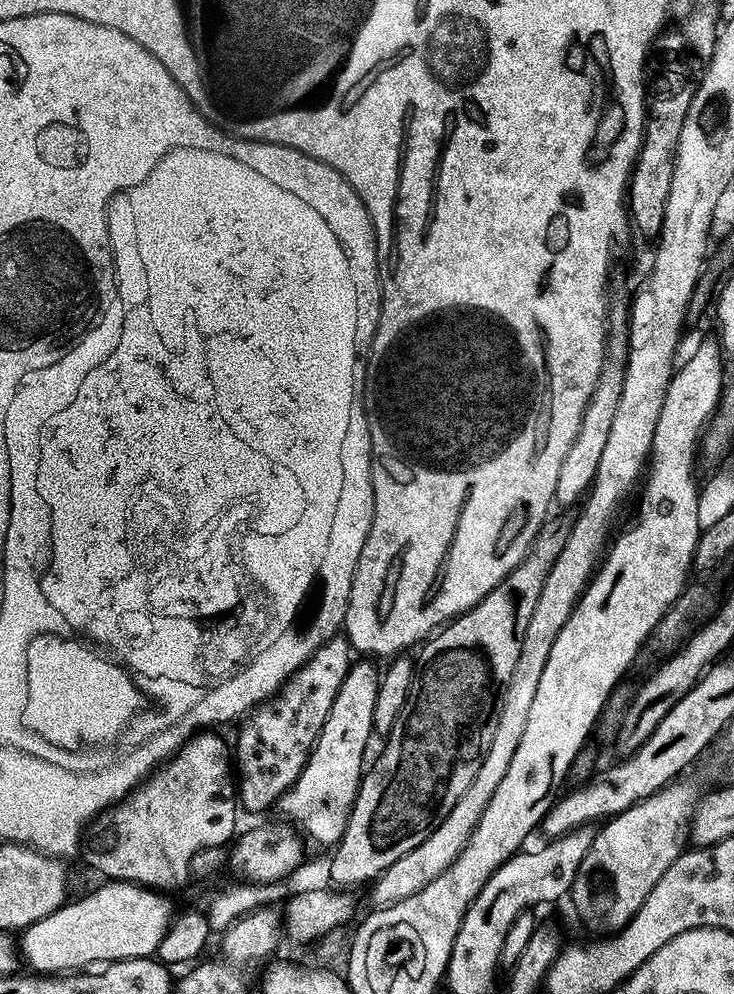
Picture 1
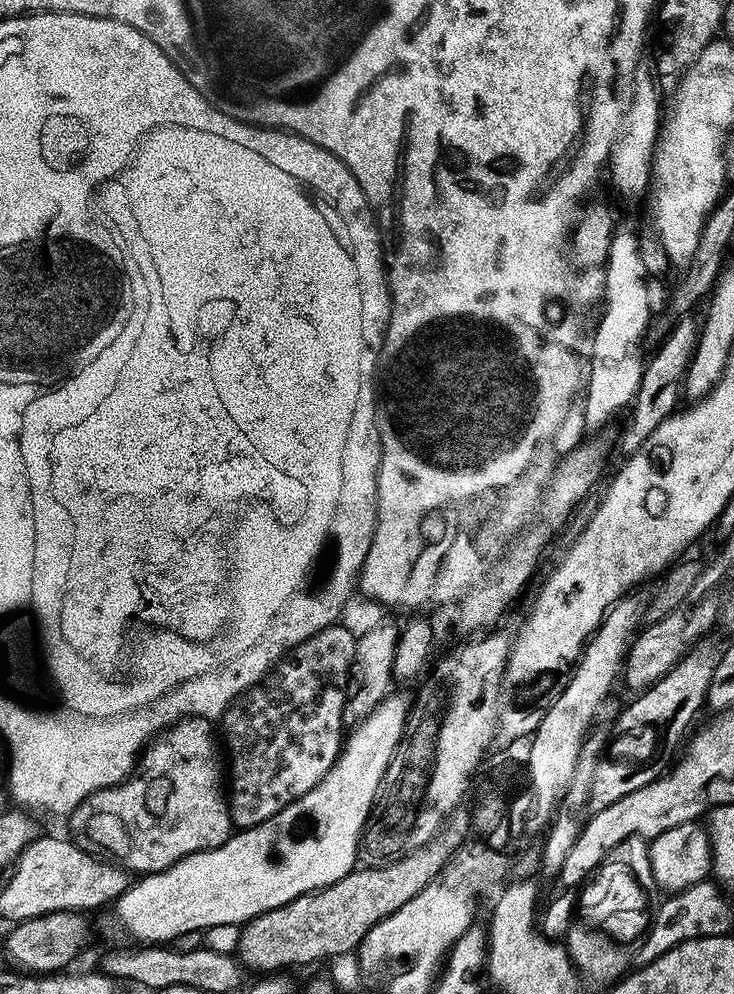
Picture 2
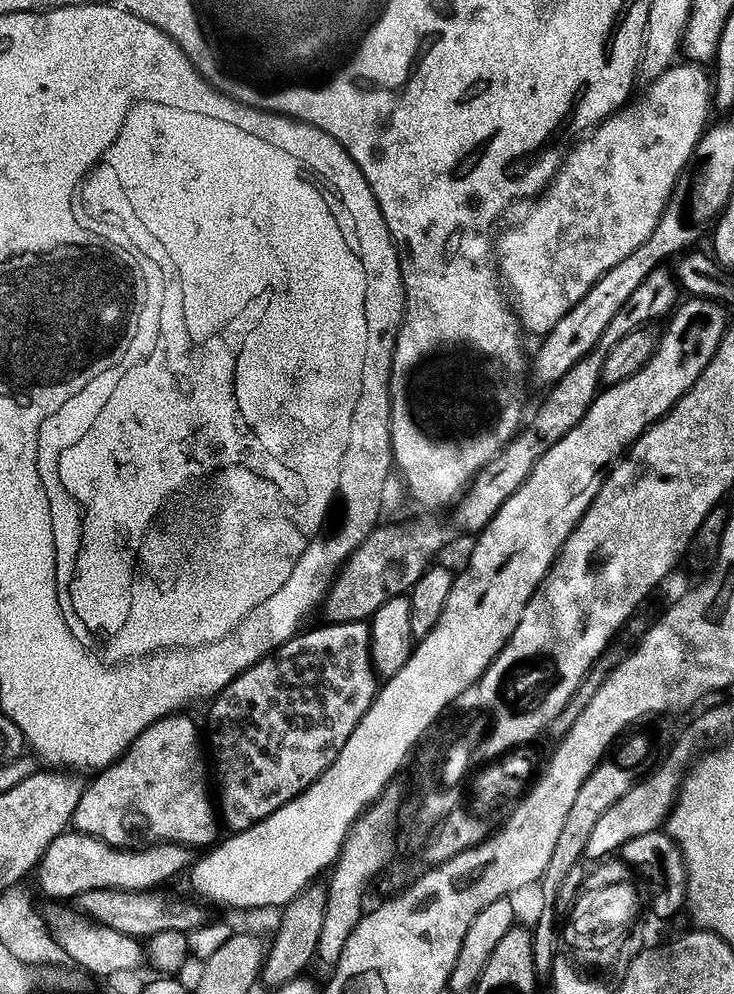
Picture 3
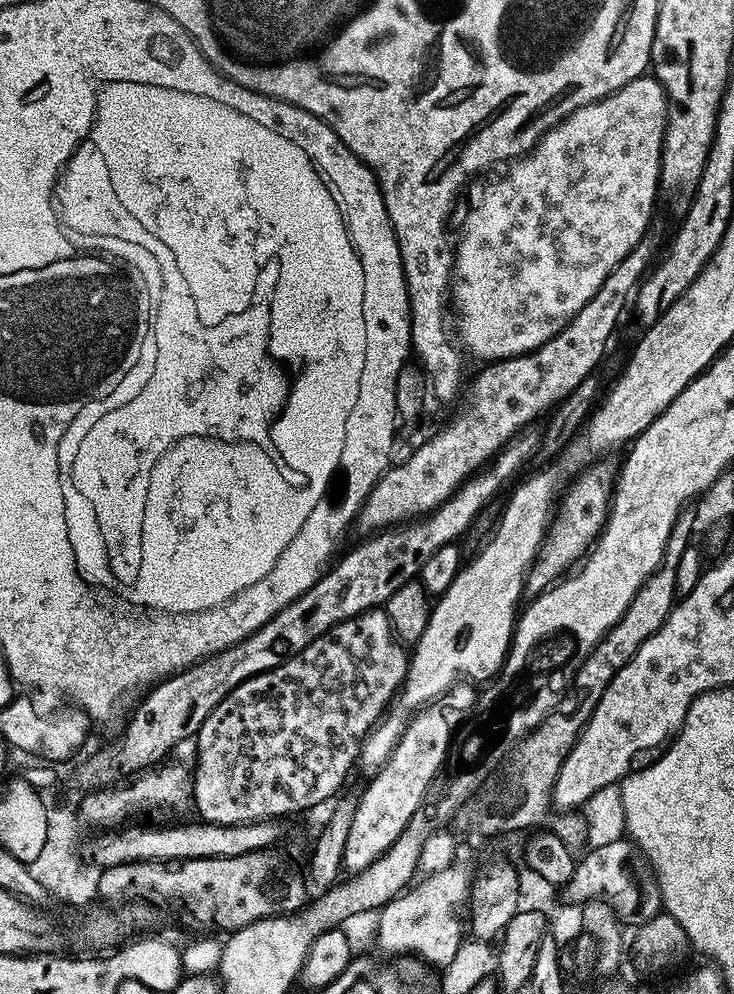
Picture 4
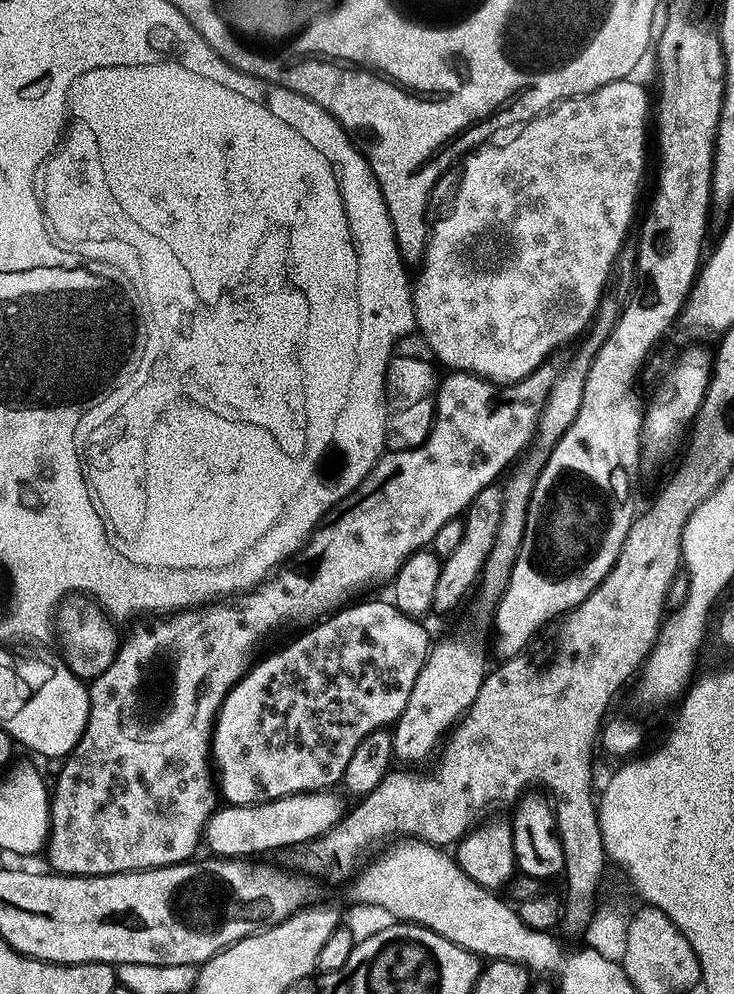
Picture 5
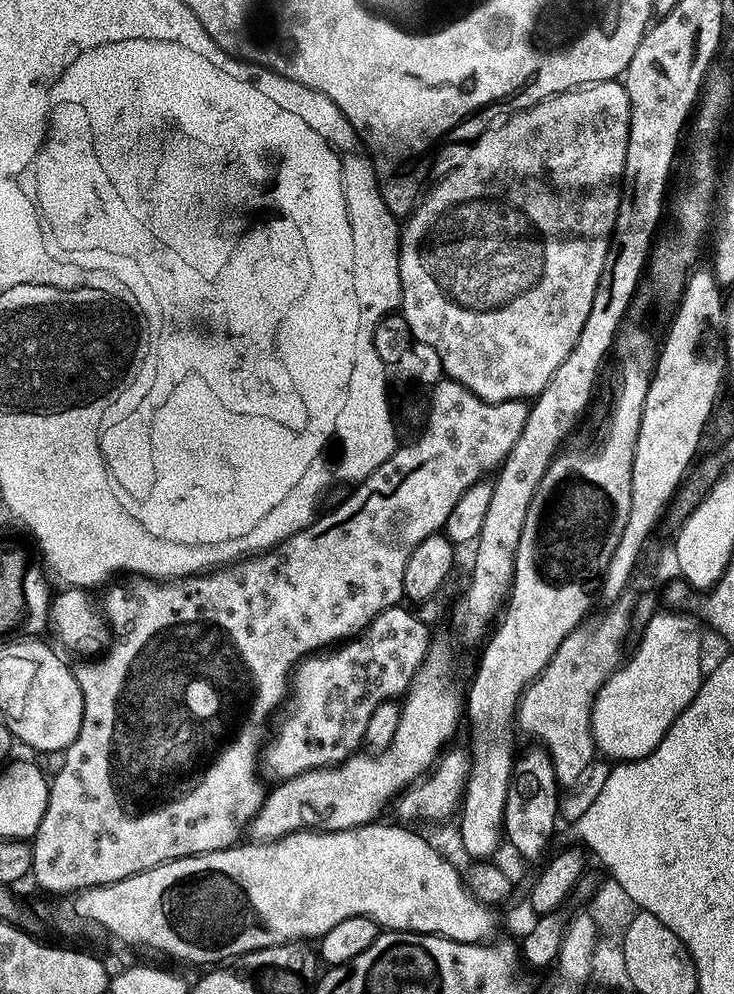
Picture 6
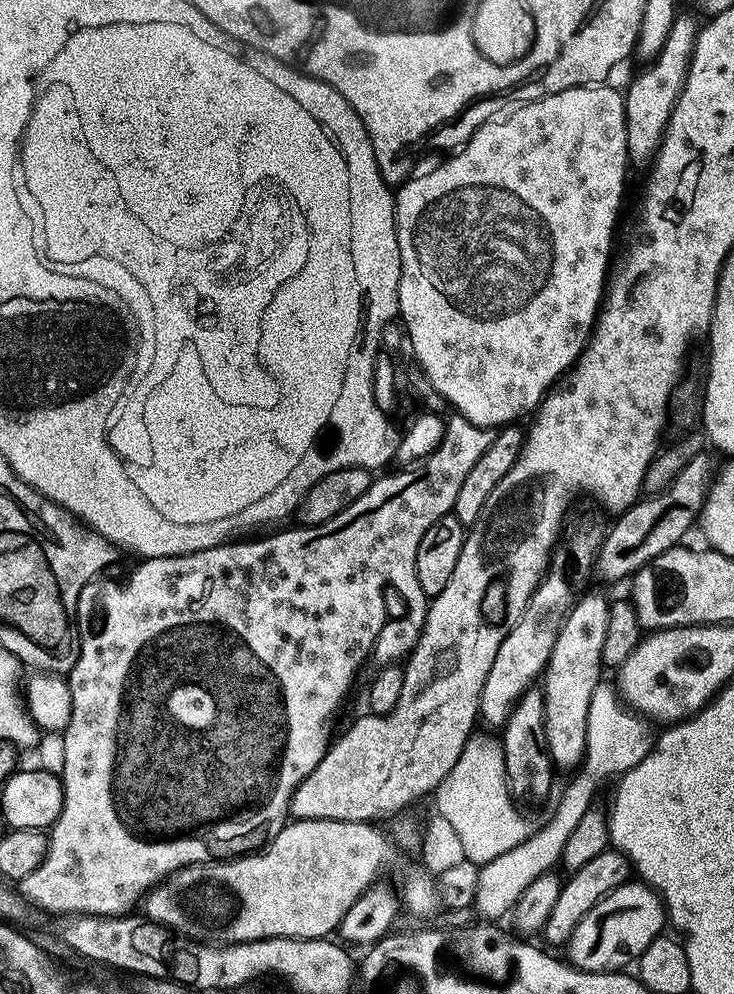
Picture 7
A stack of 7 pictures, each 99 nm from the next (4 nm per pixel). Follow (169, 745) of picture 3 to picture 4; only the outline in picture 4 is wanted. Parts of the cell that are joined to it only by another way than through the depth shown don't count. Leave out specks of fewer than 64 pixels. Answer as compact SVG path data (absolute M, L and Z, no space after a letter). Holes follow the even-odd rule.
M161 763L151 770L141 771L133 775L127 782L119 786L105 786L89 791L85 800L78 805L79 819L88 824L116 824L127 816L136 816L147 808L184 808L193 803L192 776L180 764Z

